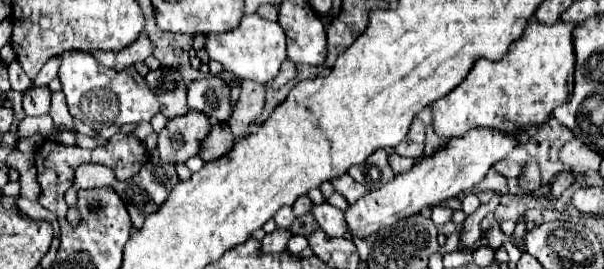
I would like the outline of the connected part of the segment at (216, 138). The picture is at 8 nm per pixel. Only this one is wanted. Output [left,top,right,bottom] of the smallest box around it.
[199,123,235,161]

